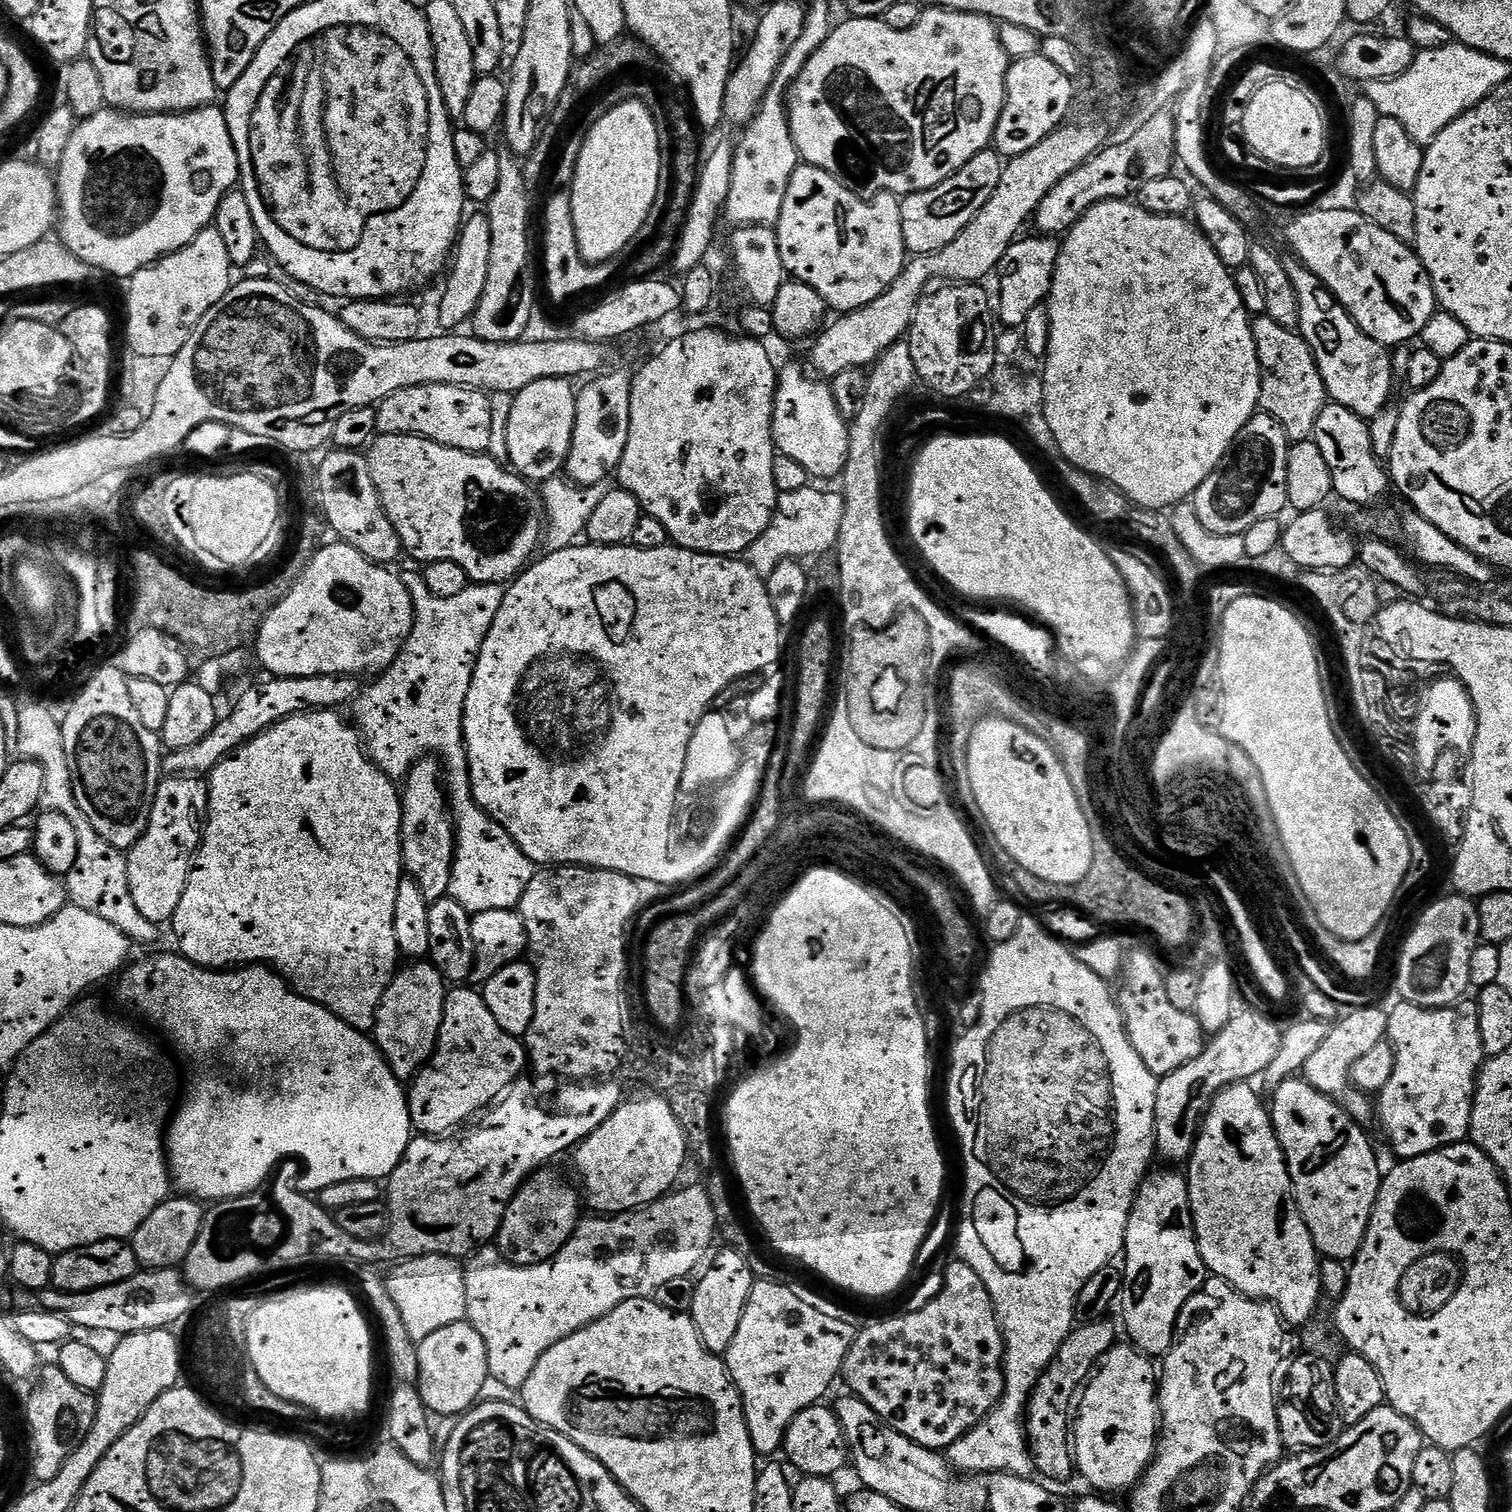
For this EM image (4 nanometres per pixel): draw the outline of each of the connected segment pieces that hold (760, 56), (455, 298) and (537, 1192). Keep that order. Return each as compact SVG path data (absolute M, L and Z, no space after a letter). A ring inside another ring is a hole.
M772 4L767 5L764 17L756 28L756 37L748 48L748 53L733 67L728 77L726 94L724 95L724 120L727 123L747 126L756 115L764 95L776 81L776 71L782 66L790 50L796 46L798 38L804 29L806 15L805 5L800 4ZM768 12L768 13L767 13Z
M485 211L472 213L463 221L461 232L457 239L448 275L450 274L438 310L440 324L445 331L452 332L471 319L484 292L488 279L488 268L492 246L492 228Z
M540 1170L528 1177L504 1213L498 1247L511 1264L540 1264L558 1254L581 1223L582 1196L556 1172Z

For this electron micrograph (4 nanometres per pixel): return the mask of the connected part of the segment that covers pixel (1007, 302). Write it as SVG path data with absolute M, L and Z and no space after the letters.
M1035 235L1029 240L1020 238L1013 242L1006 250L998 269L1000 280L998 320L1001 325L1004 323L1006 327L1016 330L1023 329L1030 310L1047 301L1052 290L1056 263L1060 257L1060 244L1051 235Z

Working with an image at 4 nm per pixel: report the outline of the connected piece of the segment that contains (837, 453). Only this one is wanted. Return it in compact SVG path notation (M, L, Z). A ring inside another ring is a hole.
M796 364L779 369L772 415L772 438L777 453L794 458L794 462L799 462L807 470L809 477L832 480L836 476L837 479L848 461L849 421L834 402L831 383L812 376L807 376Z

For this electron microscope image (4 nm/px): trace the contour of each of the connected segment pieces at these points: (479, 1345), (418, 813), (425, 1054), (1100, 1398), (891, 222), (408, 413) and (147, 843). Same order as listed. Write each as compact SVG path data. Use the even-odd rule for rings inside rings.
M461 1322L443 1326L420 1342L416 1352L420 1363L418 1389L429 1413L437 1417L461 1417L481 1399L480 1391L490 1380L486 1342L482 1342L482 1334L478 1334L472 1324Z
M425 758L412 765L402 784L402 830L400 831L400 845L404 855L404 870L410 879L422 890L425 900L442 900L449 895L448 887L452 881L452 858L456 854L456 833L450 805L446 795L446 784L442 779L442 764L439 759Z
M412 962L408 969L397 971L376 1011L374 1039L377 1048L402 1082L408 1082L432 1058L444 1017L446 981L430 962Z
M1122 1344L1117 1345L1112 1352L1106 1355L1103 1363L1099 1365L1099 1368L1092 1374L1088 1383L1085 1385L1081 1398L1076 1408L1076 1415L1074 1418L1074 1429L1073 1429L1073 1455L1074 1462L1078 1472L1088 1480L1089 1484L1094 1486L1095 1491L1112 1494L1108 1492L1120 1492L1122 1490L1129 1491L1134 1488L1139 1480L1147 1471L1148 1466L1155 1459L1155 1455L1158 1451L1158 1437L1160 1434L1160 1427L1162 1424L1162 1413L1160 1411L1159 1404L1159 1389L1158 1389L1158 1374L1156 1374L1152 1368L1153 1361L1140 1353L1137 1349L1128 1346L1125 1350Z
M801 163L794 170L774 227L785 273L818 290L836 314L874 302L896 281L906 263L900 200L891 192L871 199L859 196L813 164Z
M423 384L398 390L376 408L376 432L390 436L424 436L463 452L487 453L490 446L490 399L475 388L453 384Z
M169 775L156 787L152 807L146 812L148 825L142 838L138 838L134 847L127 849L128 881L130 894L134 894L134 906L138 906L141 914L157 926L167 925L174 910L178 910L178 902L182 902L182 890L186 890L192 862L200 846L202 821L207 810L208 786L202 786L199 775Z

